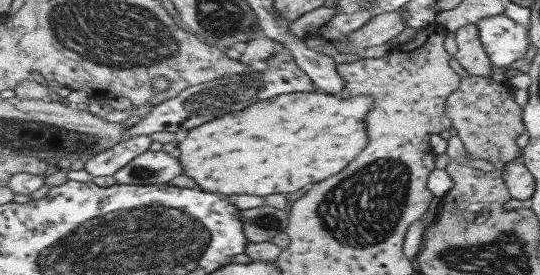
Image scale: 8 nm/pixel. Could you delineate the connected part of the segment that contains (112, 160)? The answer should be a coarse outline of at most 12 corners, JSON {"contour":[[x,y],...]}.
{"contour":[[139,135],[93,155],[84,169],[94,177],[114,176],[152,145]]}

